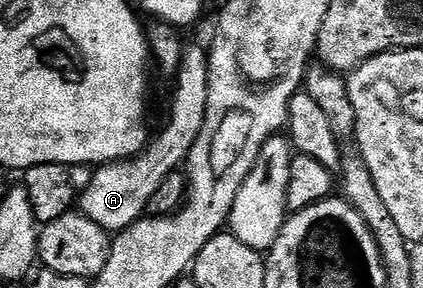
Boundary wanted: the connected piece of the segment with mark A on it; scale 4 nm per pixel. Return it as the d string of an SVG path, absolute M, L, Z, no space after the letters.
M193 45L184 50L181 54L181 68L177 70L175 74L175 80L177 80L177 86L173 89L173 106L169 109L169 126L162 131L161 134L156 134L155 140L152 142L151 147L146 148L144 151L137 154L136 157L128 161L115 161L107 165L103 165L93 170L93 178L91 183L88 184L85 190L79 193L79 211L83 215L87 215L87 219L91 219L95 223L99 223L99 227L103 227L110 235L116 235L122 233L127 227L131 227L136 223L136 221L142 220L146 216L147 210L152 206L153 197L159 191L159 187L163 183L163 179L167 179L167 175L171 175L174 171L180 170L182 166L186 164L189 160L189 152L191 147L195 147L195 139L199 135L199 131L203 131L203 123L205 122L205 116L207 115L207 91L209 90L209 55L206 46Z

